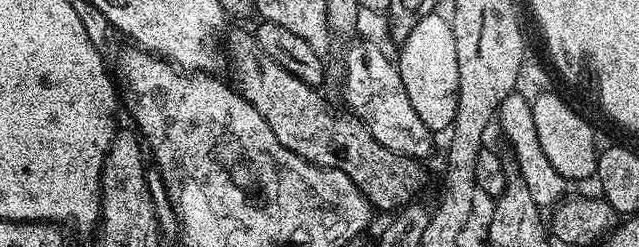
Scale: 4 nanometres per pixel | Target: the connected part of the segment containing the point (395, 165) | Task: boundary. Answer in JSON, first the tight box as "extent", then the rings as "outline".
{"extent":[225,28,427,210],"outline":[[[250,28],[248,30],[235,29],[230,33],[231,30],[225,37],[225,49],[230,54],[229,69],[231,65],[232,79],[230,80],[233,82],[233,88],[259,112],[261,119],[265,119],[265,123],[269,123],[269,131],[277,135],[277,143],[281,143],[289,151],[293,151],[309,163],[326,169],[345,171],[345,175],[353,179],[353,183],[367,196],[368,201],[376,210],[395,208],[398,210],[415,197],[414,193],[427,181],[427,173],[419,166],[422,164],[416,158],[389,151],[389,147],[381,147],[381,143],[377,143],[377,139],[373,139],[371,132],[354,116],[342,117],[341,114],[327,109],[322,95],[319,94],[320,90],[309,83],[301,83],[301,79],[285,71],[281,63],[277,63],[271,56],[264,53],[262,47],[255,41],[254,32]]]}

